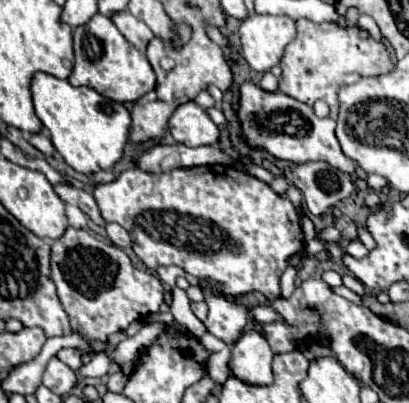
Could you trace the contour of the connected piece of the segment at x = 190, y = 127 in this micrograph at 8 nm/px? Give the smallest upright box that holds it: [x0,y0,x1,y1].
[168,102,218,146]

